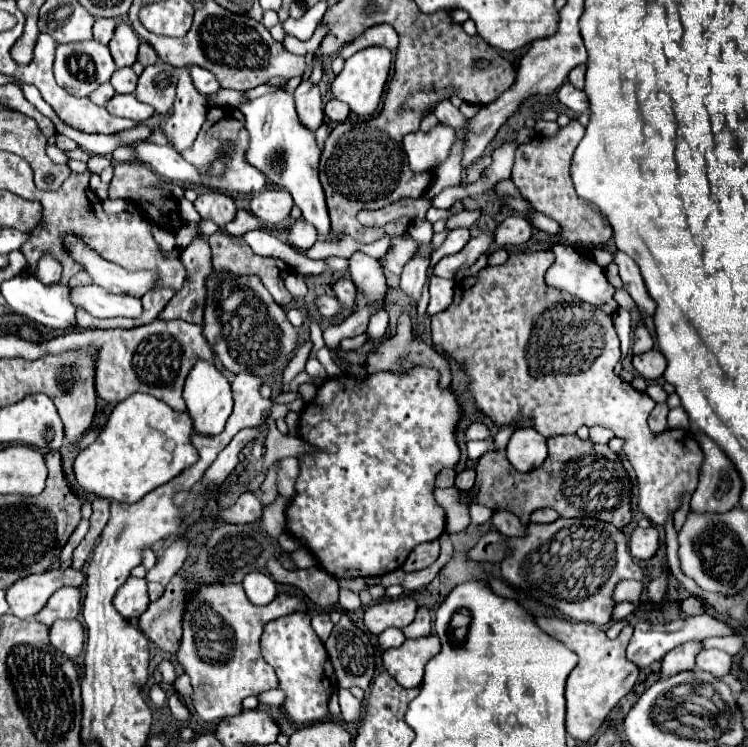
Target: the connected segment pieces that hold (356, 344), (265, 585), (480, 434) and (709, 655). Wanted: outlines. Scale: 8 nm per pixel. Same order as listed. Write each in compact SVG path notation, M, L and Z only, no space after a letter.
M362 333L362 335L358 335L358 337L344 339L344 341L342 341L342 345L340 345L340 349L342 349L342 351L354 351L354 349L360 349L366 341L368 341L368 335L366 335L366 333Z
M260 571L248 573L242 581L242 587L246 591L246 597L254 605L268 605L276 597L276 583L272 581L272 577L268 577Z
M474 423L474 425L466 431L466 437L468 437L468 439L488 439L488 437L490 437L490 431L488 431L488 427L482 425L482 423Z
M704 649L696 657L696 667L704 669L704 671L710 671L718 677L724 677L732 669L732 655L728 655L724 651L718 651L718 649Z

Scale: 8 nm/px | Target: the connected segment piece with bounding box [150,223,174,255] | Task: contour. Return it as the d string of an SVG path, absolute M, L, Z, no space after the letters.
M150 223L150 227L152 227L156 243L162 249L162 255L168 255L174 249L174 235L172 235L172 231L168 231L164 227L156 227L156 223Z

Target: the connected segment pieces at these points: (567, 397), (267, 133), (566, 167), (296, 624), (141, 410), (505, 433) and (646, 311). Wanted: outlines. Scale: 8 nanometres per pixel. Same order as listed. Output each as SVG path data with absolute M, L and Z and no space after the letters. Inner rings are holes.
M552 251L514 253L504 265L486 267L476 277L458 281L452 305L442 313L432 315L432 341L456 361L466 363L476 403L494 423L508 425L530 419L534 429L544 437L574 435L582 425L604 425L612 429L616 437L626 441L624 455L632 463L640 487L638 507L650 521L654 521L654 525L664 525L668 515L678 509L680 495L694 491L698 485L698 473L704 459L700 445L690 431L668 429L654 435L648 429L646 419L656 403L614 373L614 367L620 361L620 341L612 315L568 295L566 291L548 287L544 275L552 263Z
M288 91L266 93L258 99L240 105L240 111L246 117L246 129L250 135L250 145L244 155L246 161L258 171L262 171L264 177L270 179L274 185L284 187L292 195L294 203L302 209L302 217L318 229L318 239L328 241L330 219L318 169L321 151L314 133L300 123L292 93ZM278 161L282 161L282 171L276 171Z
M570 119L570 123L566 127L560 127L556 135L552 137L538 135L528 145L518 145L514 155L512 181L520 189L522 197L534 205L534 209L538 209L540 213L544 213L546 217L562 225L560 237L564 237L570 243L584 243L588 247L598 247L612 239L614 235L612 227L608 219L604 223L604 215L596 205L576 195L574 183L570 179L570 161L582 135L584 135L584 125L580 125L578 119ZM518 165L524 165L524 169L518 169ZM518 173L524 173L524 175L518 175Z
M292 613L268 623L262 633L262 657L274 667L280 689L288 695L284 709L290 719L298 725L324 721L328 715L328 699L336 689L336 679L326 649L310 625L310 615Z
M136 393L114 407L96 441L76 457L76 479L86 491L98 497L136 503L198 461L198 451L190 435L192 419L186 411L178 413L156 397Z
M508 425L508 427L504 427L504 429L500 429L498 431L498 435L496 435L496 445L498 445L498 449L504 449L506 445L508 445L508 439L512 437L512 433L518 429L518 425Z
M616 251L614 255L614 263L620 267L620 277L624 281L624 289L630 293L630 297L634 299L634 303L638 305L640 313L644 317L654 317L656 313L656 303L652 301L652 297L648 295L646 291L646 285L644 285L644 279L640 275L640 269L636 267L636 263L624 255L622 251Z

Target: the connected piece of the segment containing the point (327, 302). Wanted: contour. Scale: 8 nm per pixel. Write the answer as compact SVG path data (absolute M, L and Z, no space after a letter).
M324 295L320 305L318 305L318 301L316 301L316 309L320 311L320 315L322 315L322 317L336 317L336 315L342 311L342 305L338 303L338 299L336 299L336 297Z

